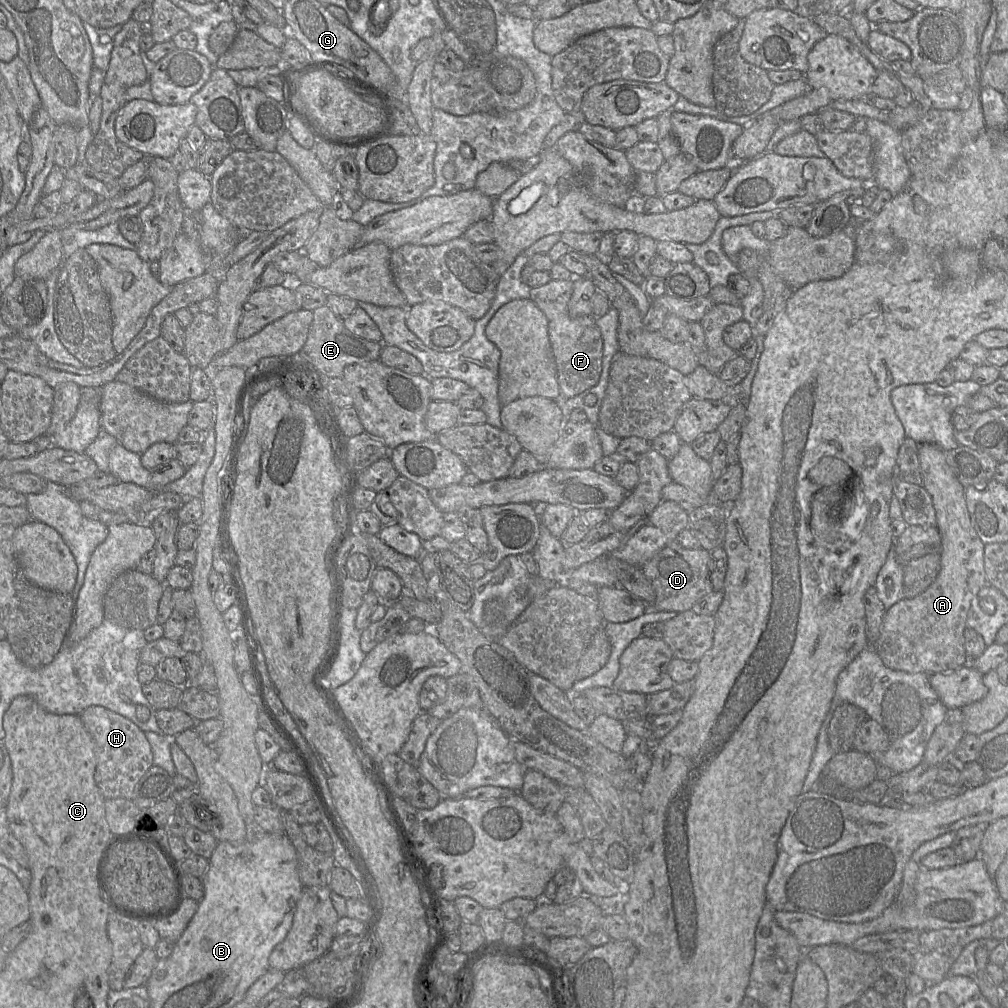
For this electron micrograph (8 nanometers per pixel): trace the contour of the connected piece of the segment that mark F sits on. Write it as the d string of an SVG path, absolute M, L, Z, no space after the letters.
M551 280L530 290L530 299L543 311L548 320L548 332L553 351L557 380L563 398L573 398L597 385L602 372L603 339L593 315L573 318L568 312L572 296L572 280Z

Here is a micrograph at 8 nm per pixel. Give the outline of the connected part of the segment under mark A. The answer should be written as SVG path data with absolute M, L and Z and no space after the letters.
M934 444L918 445L923 486L932 498L941 535L941 569L936 579L921 594L901 599L886 610L879 638L871 646L888 668L908 673L935 674L967 665L964 630L972 600L987 584L985 544L972 526L964 486L947 463L947 451Z

